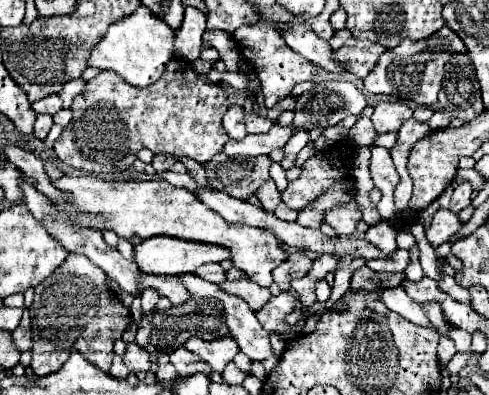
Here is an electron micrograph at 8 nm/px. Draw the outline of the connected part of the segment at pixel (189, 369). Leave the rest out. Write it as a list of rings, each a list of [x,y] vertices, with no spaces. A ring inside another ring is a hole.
[[[184,347],[170,353],[170,363],[176,367],[180,377],[190,377],[194,373],[204,373],[208,379],[212,377],[212,367],[208,363],[204,363],[196,353],[192,353]]]

